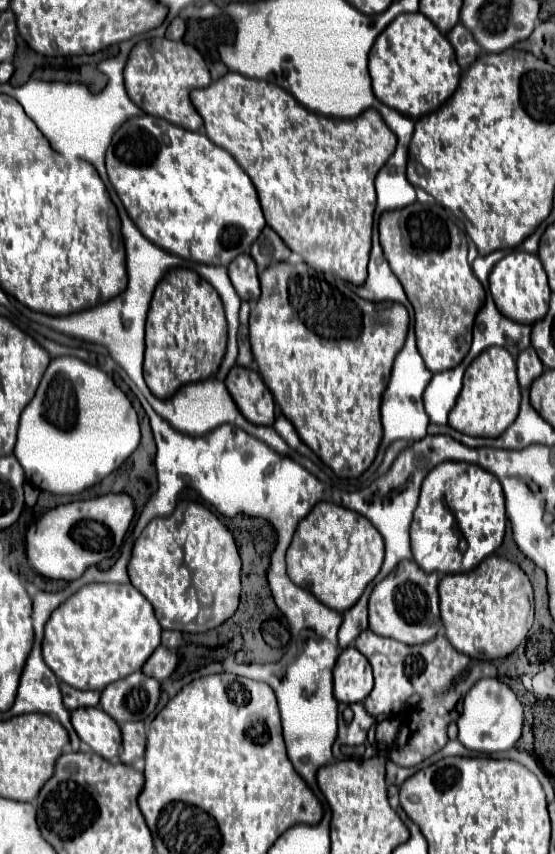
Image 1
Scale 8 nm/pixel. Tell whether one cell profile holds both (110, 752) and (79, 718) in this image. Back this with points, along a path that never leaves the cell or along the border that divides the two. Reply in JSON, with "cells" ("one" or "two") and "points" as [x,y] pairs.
{"cells":"one","points":[[104,749],[92,729]]}

